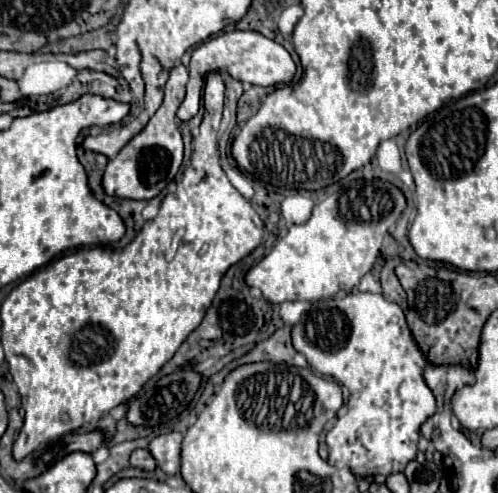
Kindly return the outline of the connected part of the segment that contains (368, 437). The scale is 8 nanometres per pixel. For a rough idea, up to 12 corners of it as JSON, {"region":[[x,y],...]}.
{"region":[[383,294],[323,298],[293,346],[349,388],[329,464],[405,470],[435,414]]}

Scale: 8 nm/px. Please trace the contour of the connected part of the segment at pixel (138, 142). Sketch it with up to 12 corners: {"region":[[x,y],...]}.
{"region":[[177,64],[149,124],[103,174],[107,194],[151,200],[183,162]]}

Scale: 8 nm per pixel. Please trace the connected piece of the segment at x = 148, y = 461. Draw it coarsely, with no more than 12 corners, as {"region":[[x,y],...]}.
{"region":[[147,448],[131,454],[131,466],[155,470],[157,462]]}

